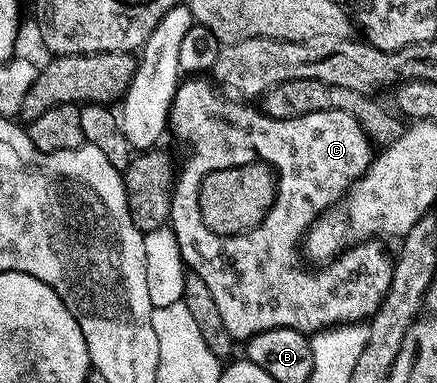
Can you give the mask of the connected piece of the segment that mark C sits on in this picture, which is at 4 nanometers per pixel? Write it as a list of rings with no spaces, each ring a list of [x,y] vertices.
[[[184,78],[179,81],[173,96],[172,108],[168,114],[169,123],[182,124],[182,126],[204,126],[202,134],[212,136],[212,142],[214,142],[214,148],[212,148],[214,162],[228,164],[220,168],[226,168],[226,170],[248,168],[256,164],[256,156],[258,156],[258,166],[264,166],[268,158],[278,168],[284,170],[282,194],[276,206],[272,208],[272,214],[268,216],[268,220],[262,224],[262,228],[254,230],[254,234],[248,232],[248,236],[240,234],[238,240],[220,242],[216,236],[208,236],[204,230],[198,230],[196,234],[190,236],[188,228],[178,226],[176,241],[184,259],[185,269],[191,275],[202,278],[202,282],[206,282],[206,290],[210,290],[214,298],[214,306],[218,306],[222,326],[226,326],[226,330],[236,342],[247,342],[259,332],[275,328],[293,328],[305,334],[315,334],[324,331],[325,328],[337,328],[339,324],[358,324],[367,321],[380,309],[380,304],[386,298],[392,281],[393,261],[376,245],[379,243],[372,242],[367,246],[349,247],[335,260],[312,270],[316,272],[307,272],[300,265],[300,260],[302,261],[304,233],[308,231],[309,226],[323,212],[339,205],[353,182],[360,179],[372,165],[374,159],[372,140],[359,122],[342,110],[318,110],[314,114],[279,120],[273,116],[263,115],[259,107],[252,107],[256,106],[248,102],[229,100],[207,79]]]

